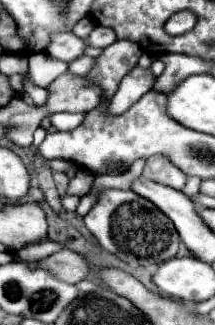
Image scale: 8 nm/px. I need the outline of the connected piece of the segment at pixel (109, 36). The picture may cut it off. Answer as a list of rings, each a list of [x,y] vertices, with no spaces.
[[[97,26],[97,28],[91,32],[91,36],[89,36],[89,44],[91,44],[93,48],[109,46],[109,44],[115,42],[115,40],[117,40],[115,32],[113,32],[111,28],[107,28],[107,26]]]

